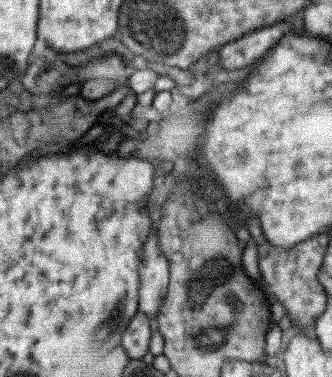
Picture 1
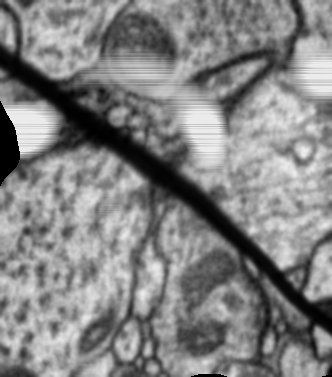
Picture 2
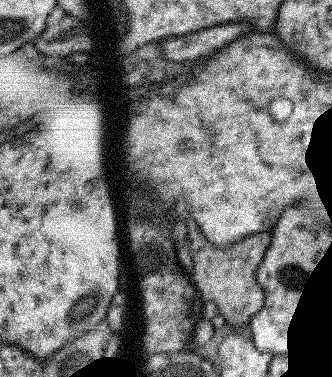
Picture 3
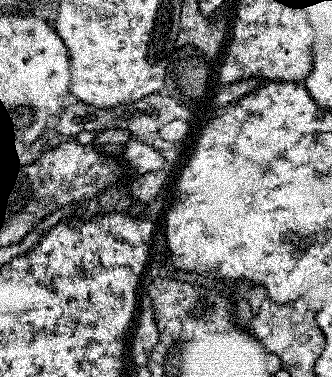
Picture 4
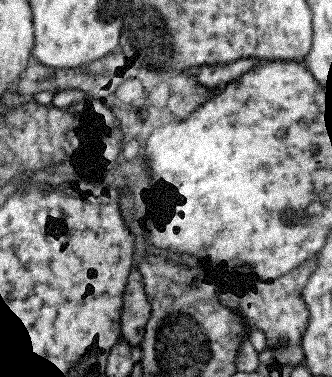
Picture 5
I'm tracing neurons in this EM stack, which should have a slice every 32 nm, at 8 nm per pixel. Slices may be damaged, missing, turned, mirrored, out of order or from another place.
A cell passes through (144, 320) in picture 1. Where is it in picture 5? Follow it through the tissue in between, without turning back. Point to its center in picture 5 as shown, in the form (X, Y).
(120, 363)

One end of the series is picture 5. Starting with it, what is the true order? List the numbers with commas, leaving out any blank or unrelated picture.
5, 4, 3, 2, 1

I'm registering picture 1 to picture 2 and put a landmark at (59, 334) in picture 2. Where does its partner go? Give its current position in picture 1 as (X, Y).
(66, 337)

